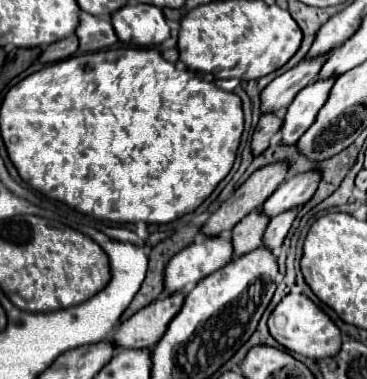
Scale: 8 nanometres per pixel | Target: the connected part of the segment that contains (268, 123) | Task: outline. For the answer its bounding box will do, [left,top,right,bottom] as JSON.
[251,115,283,155]

